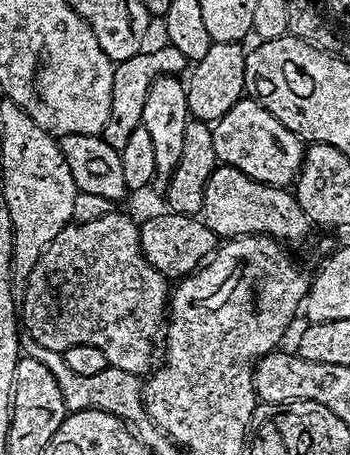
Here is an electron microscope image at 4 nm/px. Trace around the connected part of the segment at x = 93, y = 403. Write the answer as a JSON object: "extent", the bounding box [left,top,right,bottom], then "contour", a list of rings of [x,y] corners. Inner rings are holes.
{"extent":[20,332,140,420],"contour":[[[27,332],[21,333],[20,351],[25,358],[38,360],[50,369],[58,386],[62,389],[64,407],[67,411],[74,412],[88,409],[98,409],[108,411],[111,414],[118,415],[125,420],[132,419],[134,412],[134,398],[140,392],[139,377],[135,374],[124,372],[116,367],[108,367],[102,372],[93,376],[78,376],[72,373],[70,368],[66,367],[63,355],[54,349],[44,348]]]}

